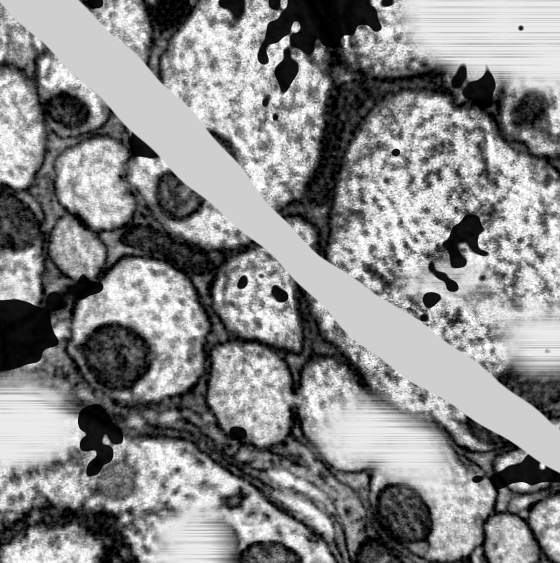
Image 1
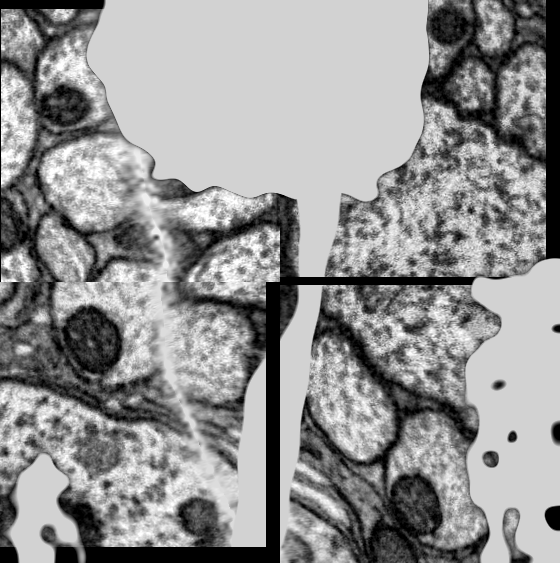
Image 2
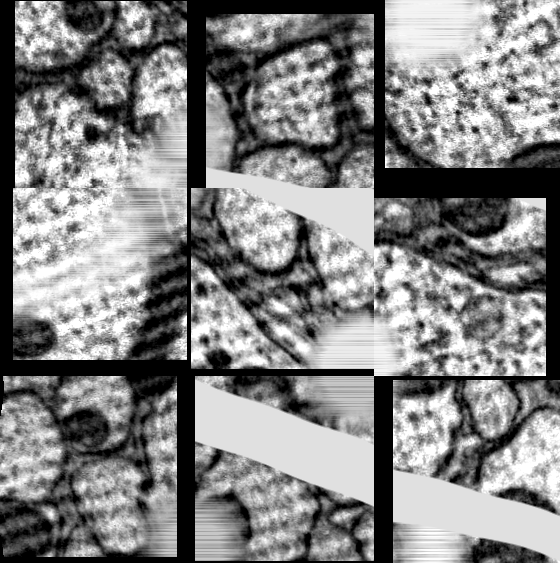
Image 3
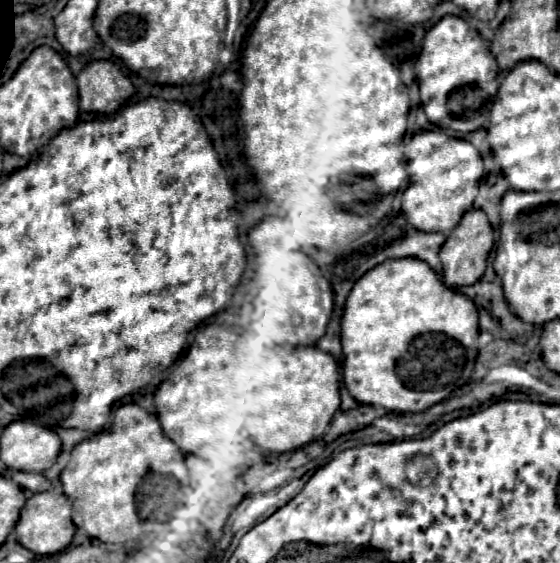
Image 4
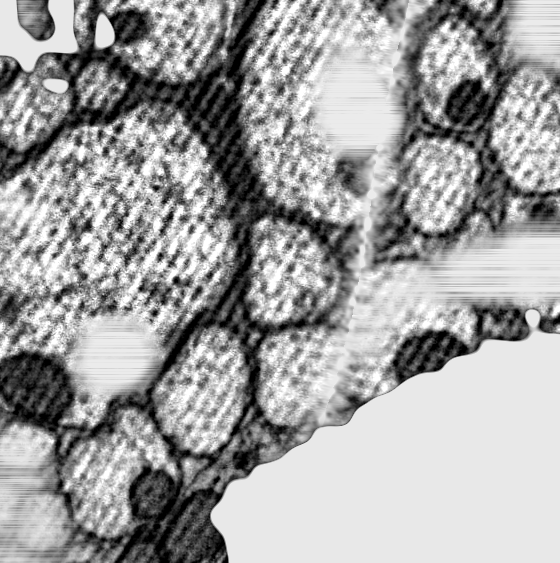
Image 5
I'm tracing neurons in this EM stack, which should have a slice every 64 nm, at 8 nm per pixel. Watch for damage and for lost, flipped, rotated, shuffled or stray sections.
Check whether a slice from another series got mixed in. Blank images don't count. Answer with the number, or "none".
none

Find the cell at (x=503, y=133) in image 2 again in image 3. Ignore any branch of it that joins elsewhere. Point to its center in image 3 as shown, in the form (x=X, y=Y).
(x=168, y=93)

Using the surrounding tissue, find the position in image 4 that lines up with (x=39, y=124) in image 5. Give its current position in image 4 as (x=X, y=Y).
(x=41, y=125)

